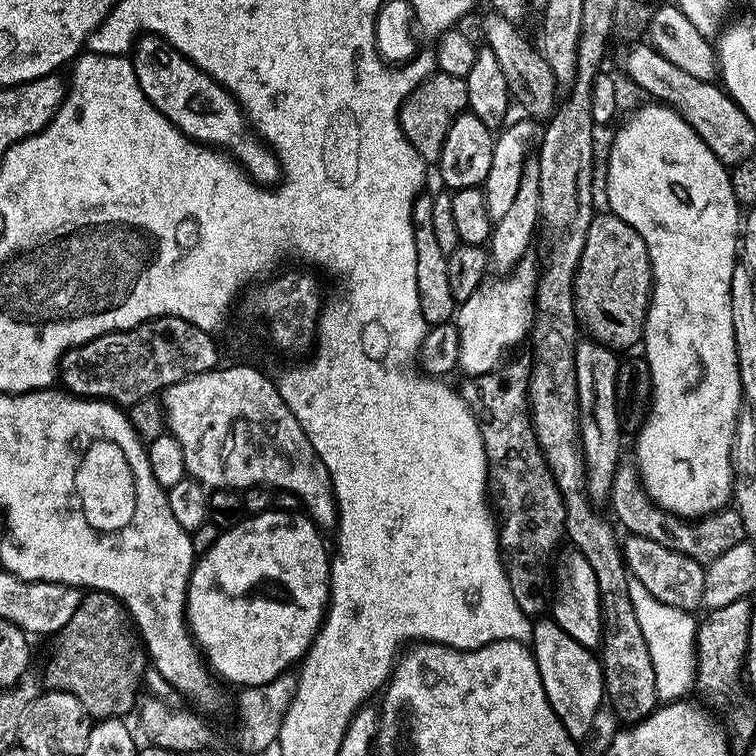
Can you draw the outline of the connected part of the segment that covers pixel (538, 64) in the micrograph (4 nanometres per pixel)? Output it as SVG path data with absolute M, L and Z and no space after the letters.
M489 11L489 16L484 20L484 41L483 43L494 52L498 60L498 66L502 68L508 90L513 101L516 100L525 108L527 115L532 118L536 116L551 117L557 107L556 91L558 85L546 58L541 54L535 43L530 44L524 40L519 30L515 28L513 21L499 12Z

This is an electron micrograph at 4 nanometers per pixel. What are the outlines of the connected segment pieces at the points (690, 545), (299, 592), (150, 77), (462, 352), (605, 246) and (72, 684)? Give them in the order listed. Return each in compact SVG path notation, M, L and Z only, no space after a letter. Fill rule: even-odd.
M621 463L613 475L611 504L612 512L616 515L615 523L621 529L624 527L625 533L658 542L659 545L672 548L678 554L694 559L703 566L711 564L722 554L726 554L730 546L745 539L742 520L735 510L721 510L710 516L693 519L691 522L664 512L640 487L640 477L631 463Z
M265 510L241 519L240 523L233 528L221 531L217 541L193 563L192 576L188 580L188 607L186 609L188 631L192 639L196 641L196 647L200 649L209 669L221 681L229 680L230 683L240 684L239 686L244 688L257 687L287 673L293 665L303 660L304 655L308 652L308 647L312 645L312 641L315 640L316 634L320 630L324 613L328 607L330 556L329 553L324 553L324 540L319 535L323 536L311 519L299 511Z
M163 35L140 36L130 52L130 59L144 97L183 136L220 150L233 148L241 169L261 186L275 185L281 179L280 161L276 153L246 127L246 117L240 110L239 102L217 80L181 54L178 48L173 48Z
M520 263L506 275L496 278L493 283L486 280L480 284L470 298L461 301L454 313L454 323L459 338L459 354L457 367L467 377L482 376L495 371L505 348L510 348L523 339L527 339L531 331L532 316L538 270L534 266Z
M611 214L593 215L586 230L586 242L582 246L580 261L576 267L576 276L572 279L572 298L576 303L576 319L579 327L584 328L589 337L613 350L632 348L641 343L644 323L648 317L648 306L652 299L652 263L646 250L646 242L622 218Z
M85 591L78 610L74 610L70 622L51 637L50 644L52 649L42 673L45 689L74 694L96 722L127 717L127 712L137 707L136 691L144 680L144 667L147 669L150 661L132 616L117 596Z

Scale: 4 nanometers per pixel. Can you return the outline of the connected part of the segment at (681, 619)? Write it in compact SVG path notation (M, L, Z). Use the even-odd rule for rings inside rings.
M629 579L628 585L630 586L630 602L634 606L634 614L638 614L638 626L642 628L642 638L646 640L646 646L650 652L650 662L654 668L654 682L656 683L656 690L659 699L664 702L669 701L679 701L681 698L687 697L687 692L693 691L696 682L696 626L698 623L697 617L693 615L691 611L684 611L682 609L676 609L674 606L664 605L662 602L658 601L645 586L642 586L640 581L635 579Z

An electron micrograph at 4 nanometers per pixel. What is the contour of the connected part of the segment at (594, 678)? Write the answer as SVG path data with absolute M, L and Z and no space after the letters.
M540 618L533 623L530 647L551 708L572 740L584 741L605 699L604 672L600 669L599 659L591 649L584 648L560 629L552 618Z

